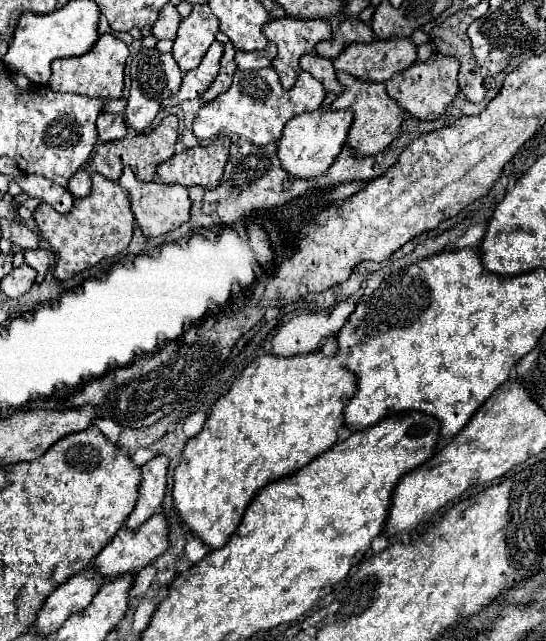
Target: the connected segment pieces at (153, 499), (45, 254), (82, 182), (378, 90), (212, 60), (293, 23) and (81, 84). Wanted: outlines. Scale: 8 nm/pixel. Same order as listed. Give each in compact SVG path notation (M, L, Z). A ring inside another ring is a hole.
M158 454L142 466L142 484L138 488L138 502L126 520L128 528L138 528L162 506L168 464L170 464L170 460L162 454Z
M38 248L38 250L26 250L24 252L26 256L26 264L32 266L36 272L38 272L38 280L44 280L46 272L50 270L50 266L54 264L54 252L52 250L46 250L46 248Z
M166 116L154 130L150 130L146 134L126 136L126 138L116 140L116 142L96 142L88 162L70 178L68 190L72 192L74 198L84 198L90 194L90 180L94 174L104 174L108 180L118 180L126 166L132 168L132 172L136 174L138 180L150 182L156 178L156 166L162 164L164 160L172 158L176 138L178 138L178 118Z
M338 72L338 80L344 86L344 92L332 102L332 108L346 108L354 114L354 122L348 132L348 146L360 156L382 152L394 138L398 138L406 112L386 94L386 86L382 82L362 82L346 72Z
M212 42L212 46L208 48L206 56L200 62L200 66L184 74L178 94L164 100L164 106L174 106L174 104L182 104L184 100L190 100L190 98L200 98L210 88L210 84L214 82L214 78L218 74L222 50L224 48L220 42Z
M288 16L268 22L264 36L278 46L272 68L278 72L284 90L290 90L298 78L300 56L312 52L320 40L330 40L332 30L326 20L298 20Z
M102 34L96 46L80 56L80 58L64 58L52 62L52 78L48 82L50 90L54 92L70 92L90 98L120 98L122 96L122 78L124 78L124 64L128 58L128 46L112 34Z

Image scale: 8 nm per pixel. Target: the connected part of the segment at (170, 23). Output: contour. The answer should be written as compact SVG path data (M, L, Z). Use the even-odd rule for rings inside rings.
M166 4L166 6L160 10L160 14L158 14L158 20L156 20L154 28L152 28L152 34L154 34L158 40L174 40L180 20L182 20L182 18L180 18L176 6Z

